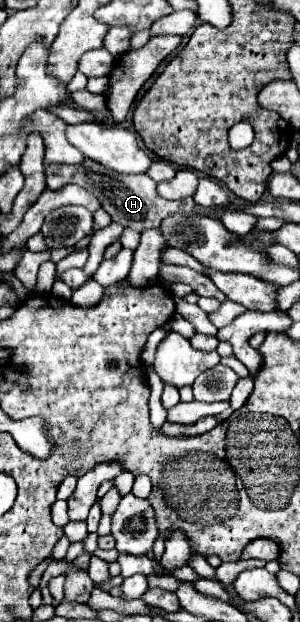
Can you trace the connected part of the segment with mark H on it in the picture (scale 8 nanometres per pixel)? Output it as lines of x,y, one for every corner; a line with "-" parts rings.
91,161
85,165
47,165
45,175
47,175
49,189
59,189
67,183
77,183
77,185
89,189
101,201
101,207
111,215
113,223
119,223
119,225
135,229
135,231
155,229
161,225
163,217
171,215
171,213
195,213
193,197
185,197
179,201
161,199
155,193
155,181
151,181
151,177
115,173
113,169
105,169
103,165
99,165
97,161

